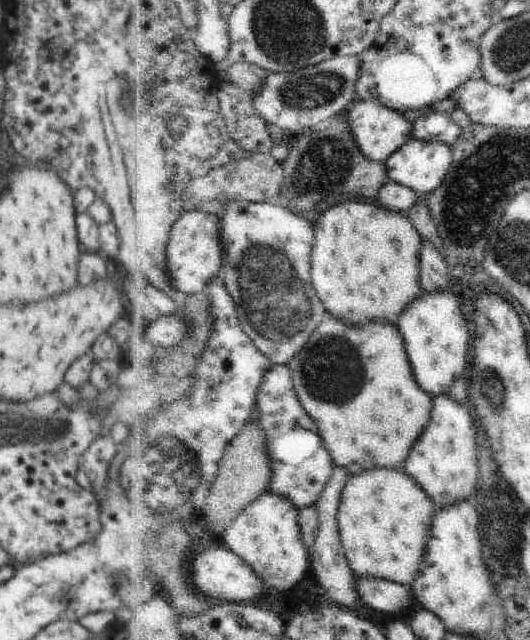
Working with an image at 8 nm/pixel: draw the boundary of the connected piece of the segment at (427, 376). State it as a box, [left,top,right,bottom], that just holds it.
[401,289,473,397]

